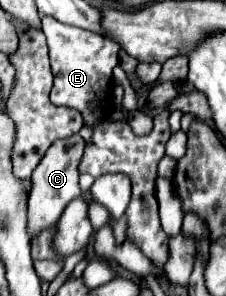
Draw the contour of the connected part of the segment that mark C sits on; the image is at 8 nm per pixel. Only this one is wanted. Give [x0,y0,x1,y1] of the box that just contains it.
[28,135,86,239]

